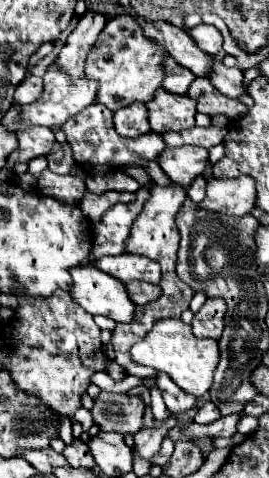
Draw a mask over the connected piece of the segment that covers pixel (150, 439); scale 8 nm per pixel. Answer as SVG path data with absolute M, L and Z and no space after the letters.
M171 416L169 422L165 422L163 428L147 428L147 430L141 430L135 434L135 448L133 448L133 456L139 456L139 458L145 458L145 460L151 460L159 448L161 448L161 442L163 438L169 434L169 430L177 424L175 416Z

